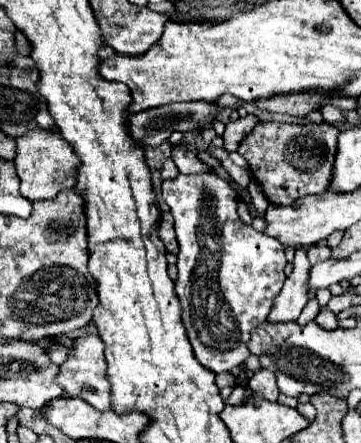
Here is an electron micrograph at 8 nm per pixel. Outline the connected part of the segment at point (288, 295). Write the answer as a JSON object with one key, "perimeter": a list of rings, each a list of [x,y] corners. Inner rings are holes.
{"perimeter":[[[296,249],[294,257],[294,271],[286,279],[280,295],[274,299],[272,311],[268,315],[270,323],[286,323],[286,321],[296,321],[302,307],[308,301],[308,289],[304,283],[308,281],[308,271],[310,271],[310,261],[306,257],[306,249]]]}

